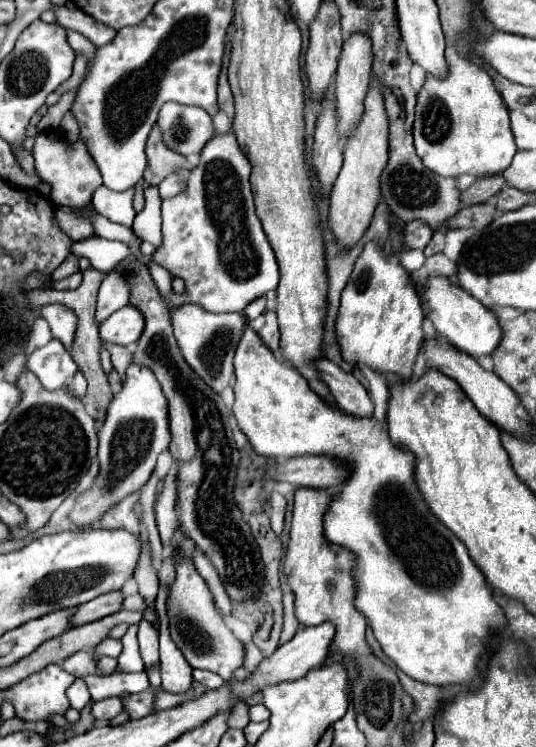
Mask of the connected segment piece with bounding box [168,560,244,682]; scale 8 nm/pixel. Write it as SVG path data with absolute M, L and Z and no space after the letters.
M180 560L176 564L176 580L168 596L168 620L172 640L184 652L184 658L192 668L210 670L218 674L224 682L232 680L232 672L244 662L244 644L224 624L214 606L212 594L204 578L196 572L192 560Z

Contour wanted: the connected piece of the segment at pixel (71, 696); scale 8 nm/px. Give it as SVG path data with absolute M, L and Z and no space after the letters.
M76 680L76 684L72 684L66 694L72 708L84 708L90 702L90 692L82 680Z

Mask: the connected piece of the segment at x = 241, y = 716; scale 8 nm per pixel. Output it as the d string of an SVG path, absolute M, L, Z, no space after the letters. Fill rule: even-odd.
M240 704L240 708L236 708L236 712L230 714L230 718L228 718L228 728L246 728L248 722L250 722L248 704Z

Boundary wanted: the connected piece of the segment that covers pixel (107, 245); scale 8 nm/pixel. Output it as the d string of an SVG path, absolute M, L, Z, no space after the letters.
M90 236L86 240L74 242L70 252L74 256L86 256L96 270L108 272L130 254L130 248L128 244L122 244L122 242L108 242L98 236Z

